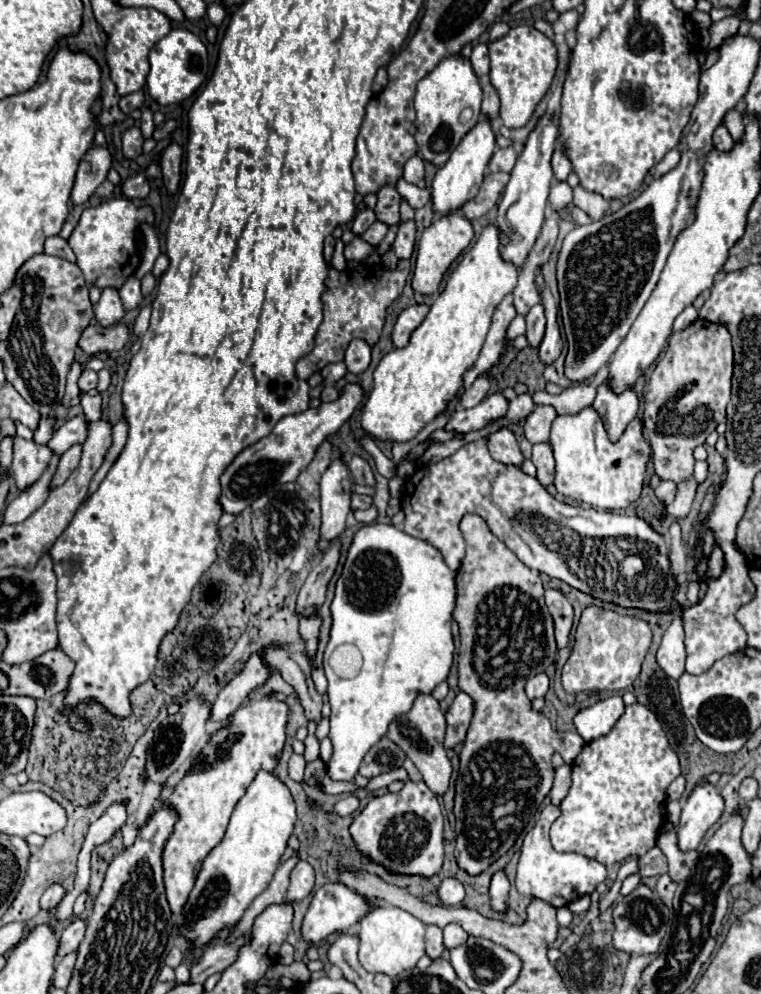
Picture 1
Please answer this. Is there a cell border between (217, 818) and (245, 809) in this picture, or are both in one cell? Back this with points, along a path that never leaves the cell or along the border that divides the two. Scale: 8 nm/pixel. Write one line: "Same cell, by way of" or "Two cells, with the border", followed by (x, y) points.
Two cells, with the border (200, 870), (206, 855), (222, 841), (230, 817), (236, 808), (236, 803), (244, 796), (245, 790), (252, 784), (256, 775), (261, 770), (274, 772)

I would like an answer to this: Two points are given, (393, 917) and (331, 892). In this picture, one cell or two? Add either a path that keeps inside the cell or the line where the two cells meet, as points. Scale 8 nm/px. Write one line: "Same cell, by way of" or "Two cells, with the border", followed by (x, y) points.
Two cells, with the border (357, 927), (360, 922), (360, 919), (364, 917), (366, 913), (369, 913), (374, 908), (374, 906)

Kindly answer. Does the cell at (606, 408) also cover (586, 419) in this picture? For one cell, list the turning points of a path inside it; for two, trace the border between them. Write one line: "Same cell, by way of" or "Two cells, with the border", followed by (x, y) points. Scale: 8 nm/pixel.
Two cells, with the border (592, 406), (596, 410), (597, 416), (600, 416), (601, 424), (604, 424), (605, 432), (613, 444), (620, 440), (628, 425), (635, 418), (639, 417)

